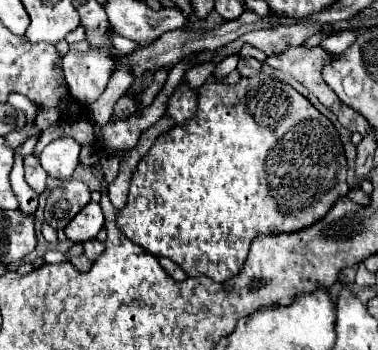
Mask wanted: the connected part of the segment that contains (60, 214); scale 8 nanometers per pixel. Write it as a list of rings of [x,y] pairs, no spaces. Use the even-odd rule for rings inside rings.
[[[64,181],[48,195],[48,203],[44,209],[46,223],[54,229],[64,229],[88,201],[90,189],[82,181]]]

